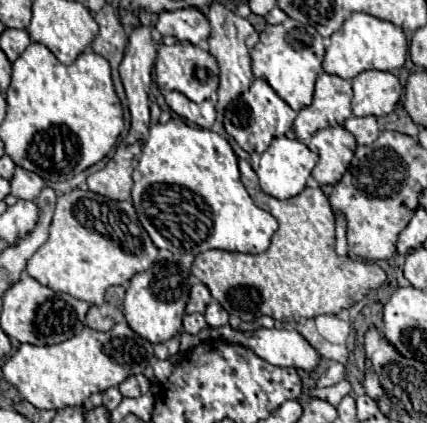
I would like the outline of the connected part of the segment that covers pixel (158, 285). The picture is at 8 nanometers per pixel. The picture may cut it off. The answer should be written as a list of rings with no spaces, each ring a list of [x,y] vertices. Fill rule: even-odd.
[[[155,261],[147,271],[137,273],[129,281],[129,289],[125,293],[125,309],[123,315],[133,331],[151,343],[169,341],[173,335],[181,331],[181,321],[185,315],[185,307],[189,301],[189,283],[181,273],[181,267],[173,261]]]

